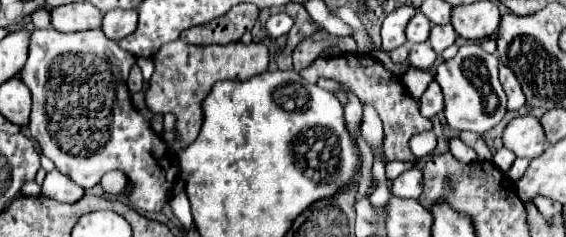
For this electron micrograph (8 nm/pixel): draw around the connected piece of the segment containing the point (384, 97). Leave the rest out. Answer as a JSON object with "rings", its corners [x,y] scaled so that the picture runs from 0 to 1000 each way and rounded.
{"rings":[[[617,219],[617,228],[595,228],[595,236],[564,236],[560,253],[553,253],[542,287],[532,295],[532,321],[549,346],[560,354],[564,329],[585,329],[595,338],[599,354],[606,354],[613,380],[620,380],[641,439],[655,439],[673,515],[677,515],[677,549],[680,549],[680,667],[684,675],[708,675],[708,684],[726,684],[733,692],[737,667],[730,658],[726,624],[723,624],[723,591],[733,565],[744,565],[751,549],[761,549],[761,506],[747,506],[747,489],[740,481],[740,439],[730,405],[719,397],[716,363],[708,354],[708,338],[701,321],[694,321],[673,262],[666,262],[666,245],[648,236],[648,228],[634,228],[634,219]]]}

